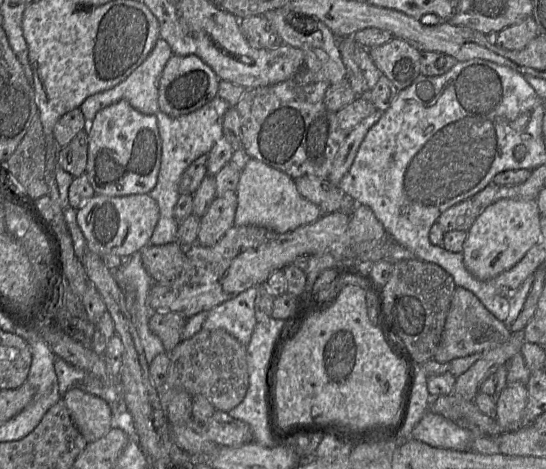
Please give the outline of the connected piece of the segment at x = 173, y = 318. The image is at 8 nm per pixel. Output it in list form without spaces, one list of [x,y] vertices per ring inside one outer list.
[[[152,311],[149,328],[161,339],[166,353],[169,354],[181,342],[181,334],[186,321],[187,317],[177,312]]]

